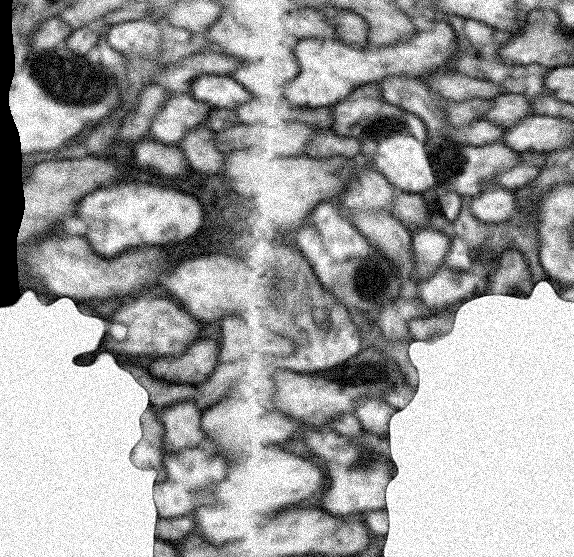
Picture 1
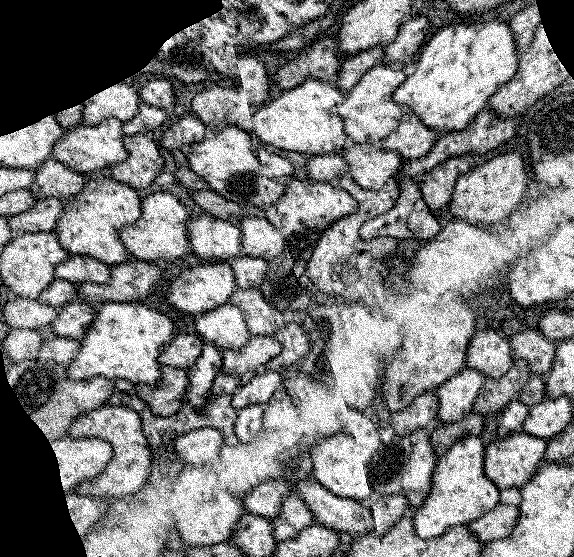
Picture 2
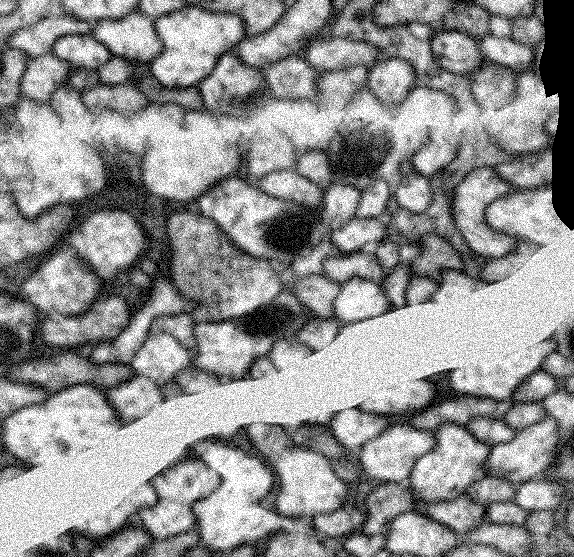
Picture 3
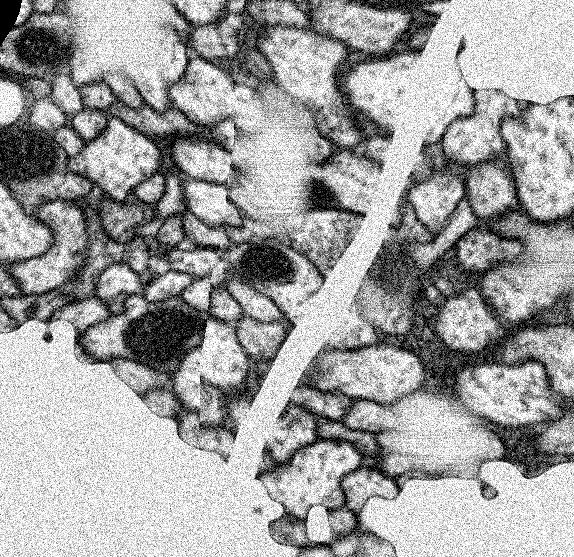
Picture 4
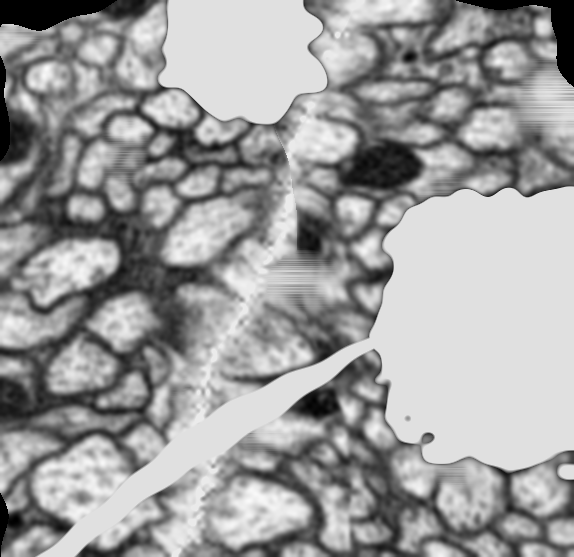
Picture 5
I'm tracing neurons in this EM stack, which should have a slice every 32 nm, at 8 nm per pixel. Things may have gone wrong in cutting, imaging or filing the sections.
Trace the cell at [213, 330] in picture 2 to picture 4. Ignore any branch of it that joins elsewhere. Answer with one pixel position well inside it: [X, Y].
[209, 202]

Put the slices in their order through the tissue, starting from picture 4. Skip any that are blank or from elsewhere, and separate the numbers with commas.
4, 3, 5, 1, 2

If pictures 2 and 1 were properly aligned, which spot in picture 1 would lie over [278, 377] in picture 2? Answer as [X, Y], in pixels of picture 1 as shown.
[424, 293]

